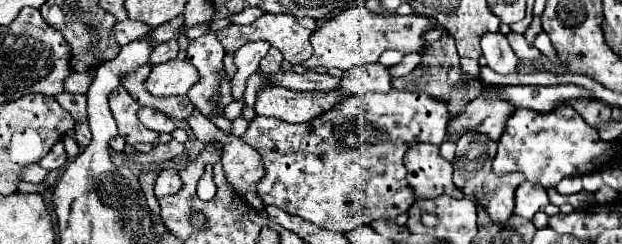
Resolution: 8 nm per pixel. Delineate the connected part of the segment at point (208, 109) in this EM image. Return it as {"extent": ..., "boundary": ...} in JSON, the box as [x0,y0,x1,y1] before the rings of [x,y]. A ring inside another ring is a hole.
{"extent":[187,29,225,119],"boundary":[[[211,29],[201,37],[189,41],[187,61],[193,63],[201,73],[201,81],[197,81],[197,85],[193,85],[187,95],[207,119],[221,115],[221,105],[217,99],[223,81],[223,57],[225,49],[219,45],[217,35]]]}

